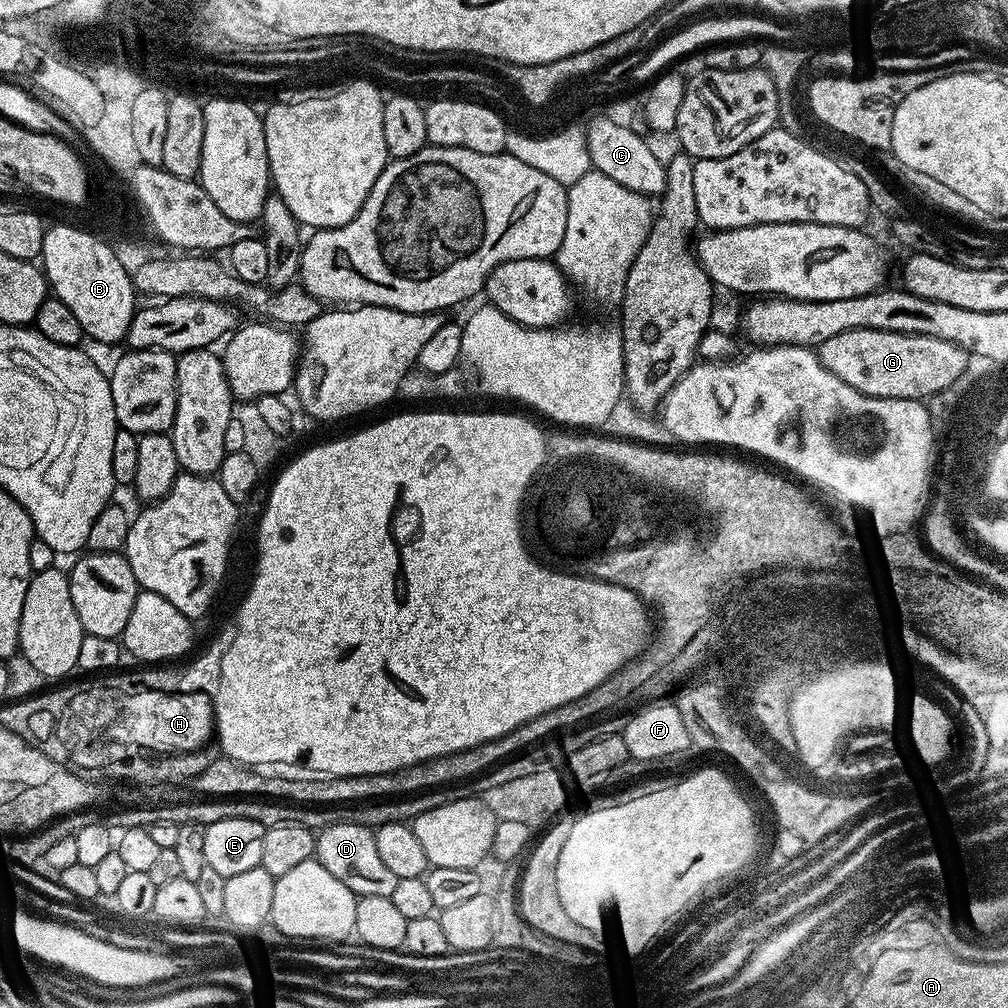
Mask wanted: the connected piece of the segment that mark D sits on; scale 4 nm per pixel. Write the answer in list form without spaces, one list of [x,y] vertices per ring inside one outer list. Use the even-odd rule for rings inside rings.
[[[342,822],[334,826],[326,826],[316,832],[315,859],[319,860],[342,886],[361,896],[391,896],[394,894],[396,876],[383,864],[378,855],[376,836],[373,829],[367,824]]]

